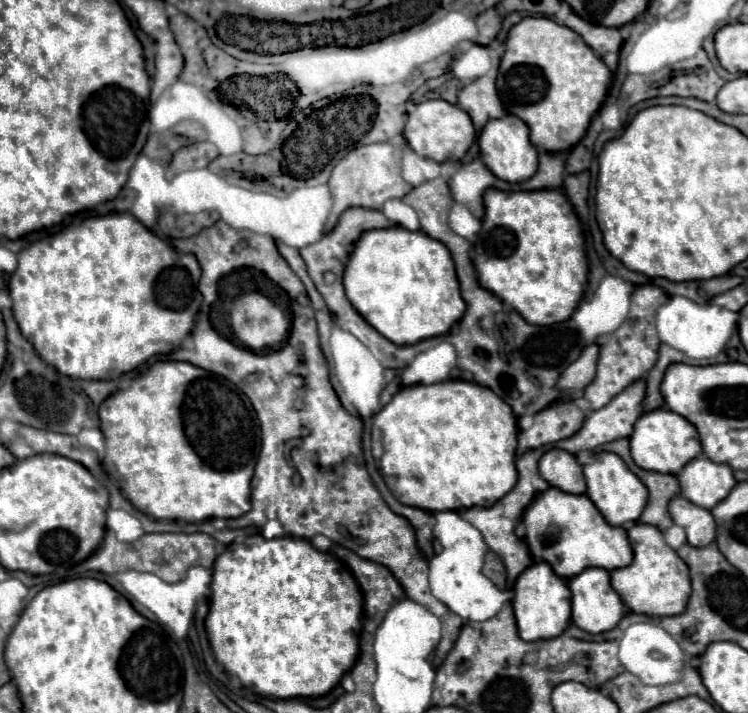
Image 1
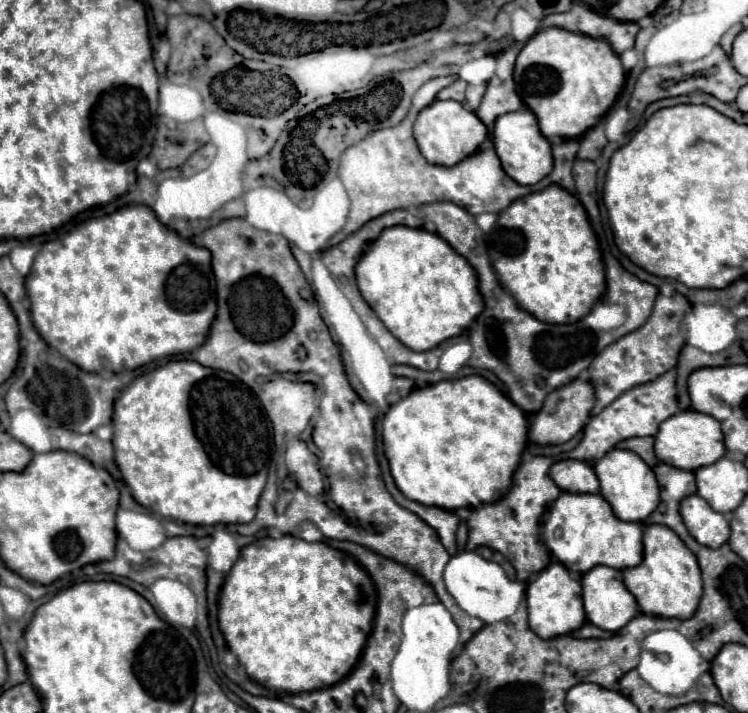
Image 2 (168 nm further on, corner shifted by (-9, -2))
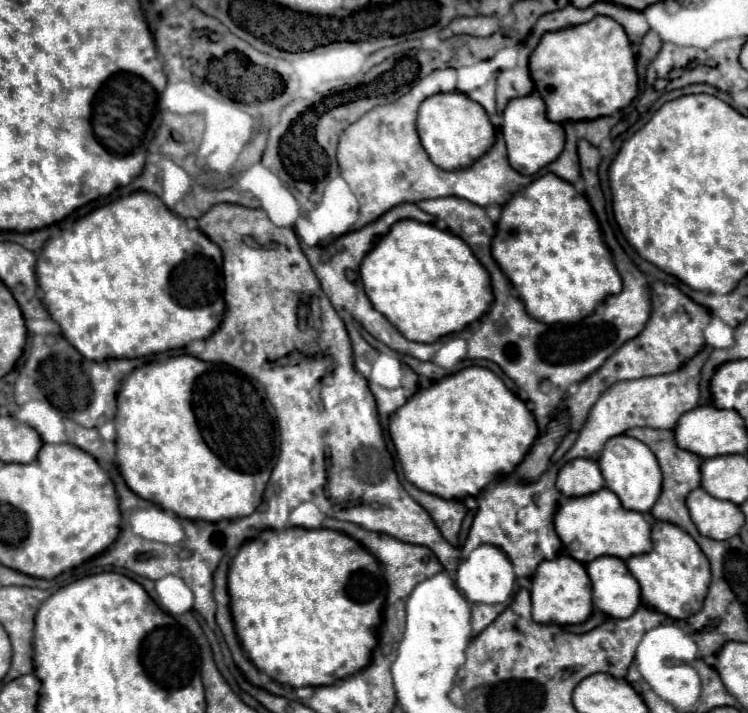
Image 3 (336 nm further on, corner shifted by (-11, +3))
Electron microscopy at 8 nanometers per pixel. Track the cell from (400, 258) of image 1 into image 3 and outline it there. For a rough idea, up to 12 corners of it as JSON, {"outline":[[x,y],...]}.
{"outline":[[400,220],[360,264],[412,342],[462,332],[494,298],[448,230]]}

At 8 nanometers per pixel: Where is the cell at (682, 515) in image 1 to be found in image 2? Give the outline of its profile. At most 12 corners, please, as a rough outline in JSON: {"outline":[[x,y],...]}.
{"outline":[[700,495],[680,505],[690,535],[706,547],[730,537],[728,519]]}

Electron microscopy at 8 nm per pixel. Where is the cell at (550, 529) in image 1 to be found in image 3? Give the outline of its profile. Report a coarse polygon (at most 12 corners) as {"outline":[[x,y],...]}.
{"outline":[[612,490],[568,498],[554,516],[570,556],[628,560],[650,524]]}

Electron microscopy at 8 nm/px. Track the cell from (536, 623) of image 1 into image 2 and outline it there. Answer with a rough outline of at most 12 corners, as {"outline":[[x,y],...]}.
{"outline":[[558,561],[528,583],[530,629],[542,639],[586,621],[582,585]]}

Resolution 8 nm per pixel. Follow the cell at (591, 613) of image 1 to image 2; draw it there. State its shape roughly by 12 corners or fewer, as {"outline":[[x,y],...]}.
{"outline":[[594,567],[582,577],[590,623],[622,629],[638,611],[622,571]]}

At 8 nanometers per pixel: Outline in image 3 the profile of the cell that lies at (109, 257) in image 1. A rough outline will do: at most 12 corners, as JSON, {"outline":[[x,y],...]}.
{"outline":[[134,192],[50,238],[44,308],[84,358],[220,324],[222,252]]}

